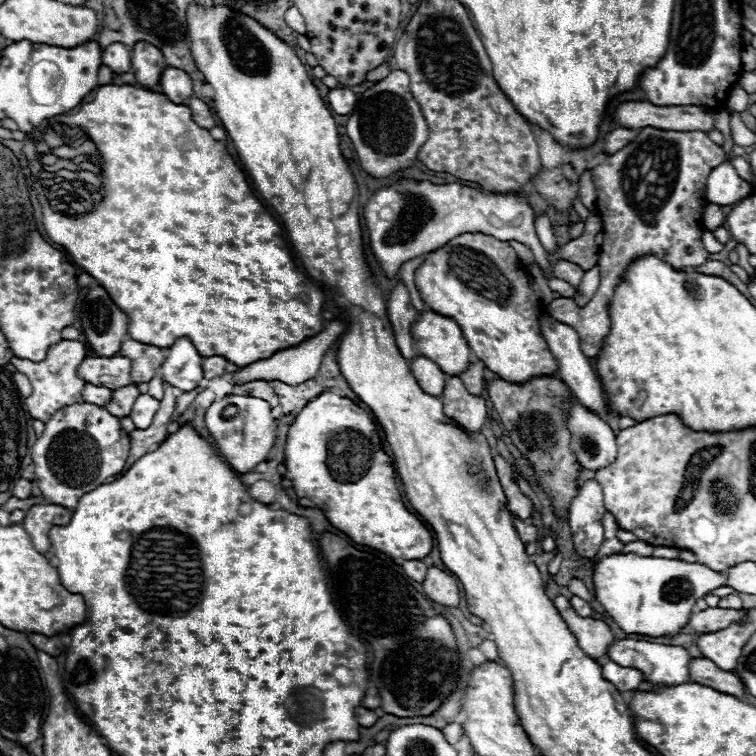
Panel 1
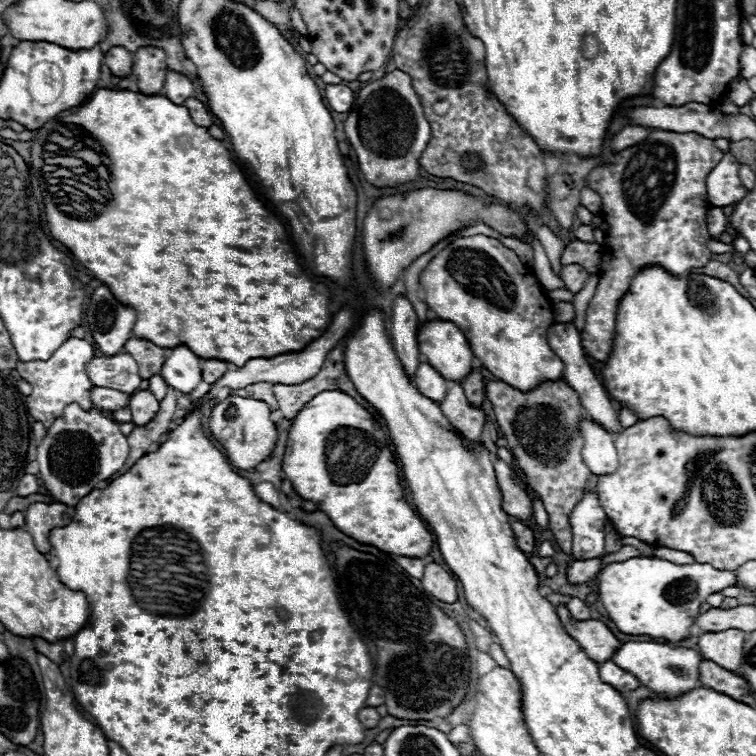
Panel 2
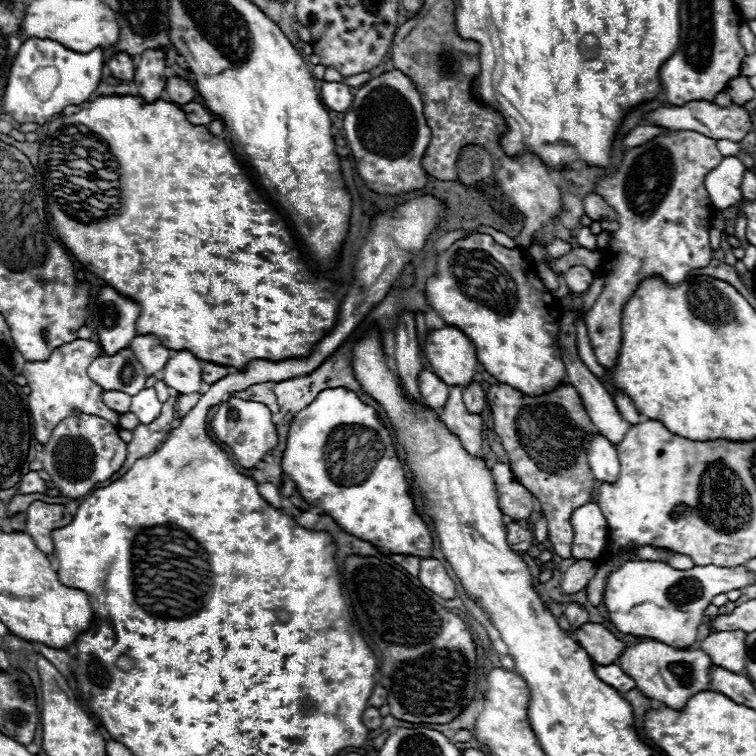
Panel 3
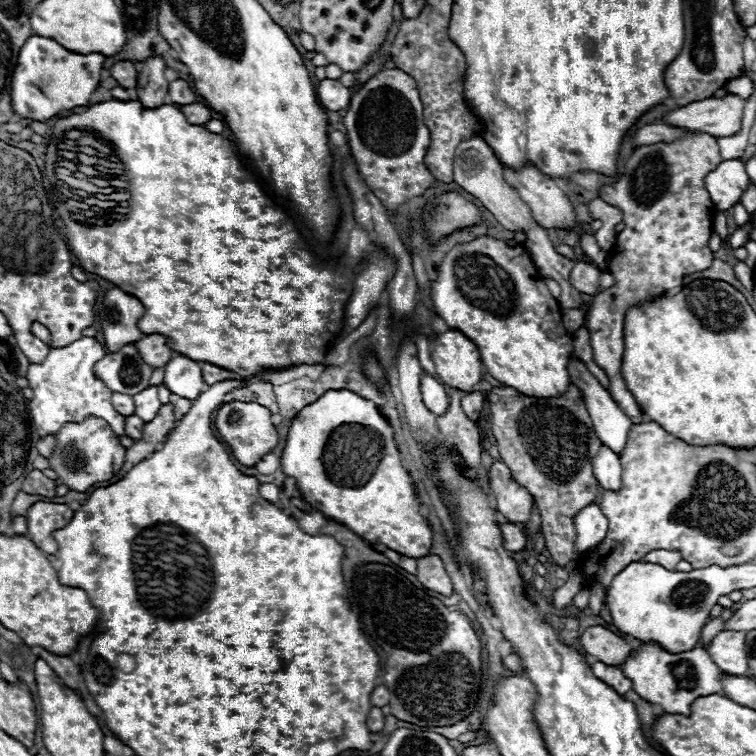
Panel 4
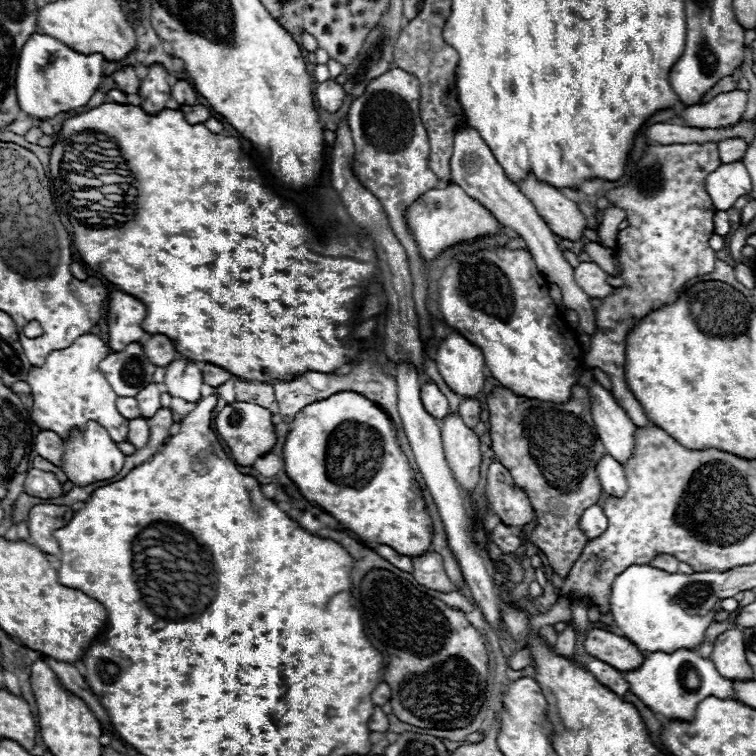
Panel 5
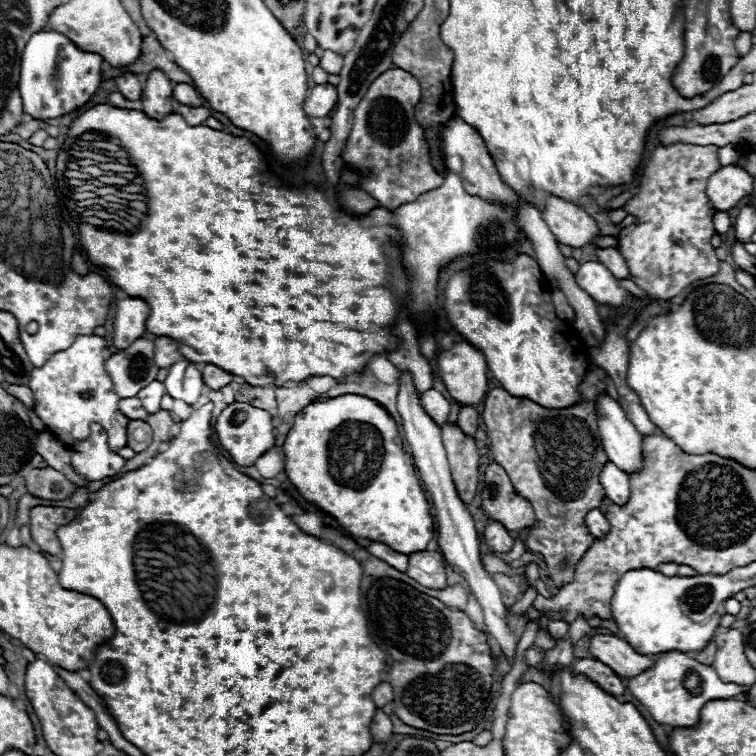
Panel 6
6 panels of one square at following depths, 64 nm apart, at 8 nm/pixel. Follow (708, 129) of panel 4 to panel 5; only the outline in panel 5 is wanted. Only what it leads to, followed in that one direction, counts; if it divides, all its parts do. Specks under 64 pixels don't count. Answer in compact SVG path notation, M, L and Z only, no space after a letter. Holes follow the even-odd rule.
M732 90L718 94L708 104L694 104L684 108L682 122L696 128L720 128L720 126L732 126L736 120L742 118L748 102L746 90Z

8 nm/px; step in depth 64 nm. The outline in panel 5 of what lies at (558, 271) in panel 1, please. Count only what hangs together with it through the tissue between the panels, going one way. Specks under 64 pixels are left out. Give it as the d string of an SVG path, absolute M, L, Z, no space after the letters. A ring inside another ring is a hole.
M580 262L580 266L574 270L576 284L590 296L590 298L606 298L616 288L608 284L608 272L604 272L594 262Z

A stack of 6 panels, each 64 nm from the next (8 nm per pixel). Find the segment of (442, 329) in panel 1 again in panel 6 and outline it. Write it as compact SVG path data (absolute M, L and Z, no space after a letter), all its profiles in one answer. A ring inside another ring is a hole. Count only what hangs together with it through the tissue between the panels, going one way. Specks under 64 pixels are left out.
M456 342L454 348L438 356L438 372L448 388L448 394L460 406L478 406L488 392L488 366L480 350L466 342Z

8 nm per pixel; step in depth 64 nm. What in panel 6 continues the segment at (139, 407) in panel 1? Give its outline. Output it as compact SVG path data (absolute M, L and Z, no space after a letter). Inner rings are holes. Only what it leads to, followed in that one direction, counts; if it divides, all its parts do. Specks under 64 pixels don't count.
M154 380L154 382L148 384L146 388L142 388L136 396L138 396L140 402L144 404L144 410L148 410L148 412L152 414L152 412L158 412L158 410L160 410L160 398L162 398L164 394L166 394L164 382Z

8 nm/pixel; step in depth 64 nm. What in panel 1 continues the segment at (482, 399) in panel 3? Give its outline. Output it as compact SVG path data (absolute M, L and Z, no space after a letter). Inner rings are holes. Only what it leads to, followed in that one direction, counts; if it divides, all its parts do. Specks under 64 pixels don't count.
M476 362L476 364L470 364L466 368L466 372L460 374L460 380L462 384L468 388L468 392L472 396L484 396L484 386L486 386L486 380L484 380L484 364L482 362Z

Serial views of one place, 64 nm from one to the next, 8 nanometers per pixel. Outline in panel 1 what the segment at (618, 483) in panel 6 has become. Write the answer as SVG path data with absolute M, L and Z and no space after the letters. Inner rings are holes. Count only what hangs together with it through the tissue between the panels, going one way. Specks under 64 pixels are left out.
M580 402L572 404L572 420L568 420L572 432L572 450L580 464L588 470L608 468L616 460L616 434L594 412L588 412Z

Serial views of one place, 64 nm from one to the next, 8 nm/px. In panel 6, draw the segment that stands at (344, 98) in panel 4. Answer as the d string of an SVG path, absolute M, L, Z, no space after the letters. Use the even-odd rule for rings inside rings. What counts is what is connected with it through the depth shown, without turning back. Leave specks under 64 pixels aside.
M316 84L308 90L302 108L308 118L322 118L334 110L336 102L338 102L336 88L332 84Z

